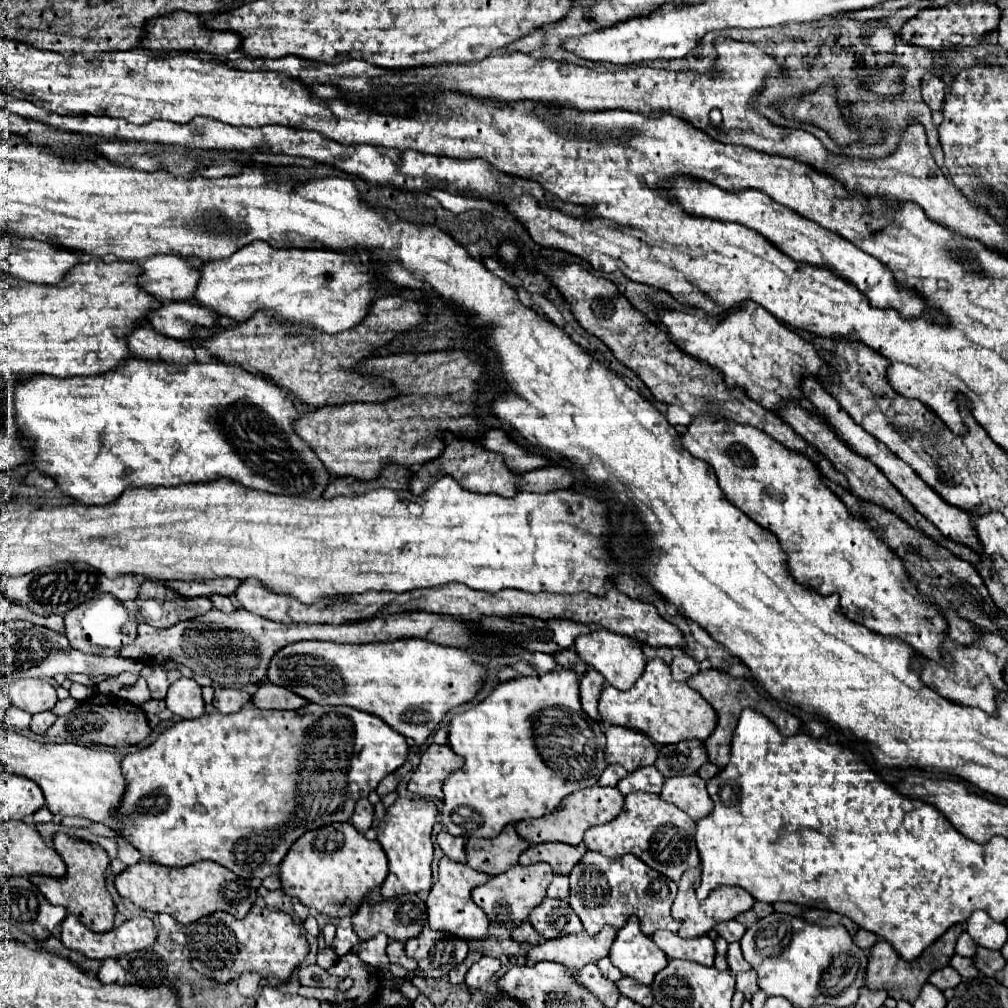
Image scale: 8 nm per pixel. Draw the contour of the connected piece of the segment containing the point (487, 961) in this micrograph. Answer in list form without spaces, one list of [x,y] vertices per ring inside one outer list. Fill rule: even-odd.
[[[483,956],[479,962],[475,962],[475,964],[469,968],[469,972],[467,972],[467,976],[465,976],[465,984],[467,984],[469,988],[479,988],[479,986],[485,984],[487,980],[491,980],[491,978],[499,972],[499,968],[501,968],[501,964],[499,964],[497,958],[493,958],[493,956]]]

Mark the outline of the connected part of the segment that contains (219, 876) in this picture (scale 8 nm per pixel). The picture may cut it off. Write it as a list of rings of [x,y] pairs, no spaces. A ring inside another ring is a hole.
[[[141,860],[115,876],[115,888],[139,908],[157,914],[167,912],[185,926],[217,910],[225,910],[235,918],[245,918],[257,898],[257,890],[249,880],[233,874],[217,862],[195,862],[185,868],[167,868],[151,860]]]

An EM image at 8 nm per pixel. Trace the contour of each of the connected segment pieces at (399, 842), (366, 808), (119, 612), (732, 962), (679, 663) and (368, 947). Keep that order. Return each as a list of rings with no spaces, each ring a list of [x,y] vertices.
[[[399,798],[387,808],[385,820],[379,824],[379,844],[383,846],[389,860],[389,876],[381,884],[381,896],[393,898],[399,894],[417,894],[431,888],[431,862],[433,862],[433,842],[431,830],[435,824],[437,806],[433,800],[409,800]]]
[[[361,798],[355,806],[355,814],[351,818],[351,824],[359,830],[359,832],[367,832],[373,826],[373,806],[369,804],[367,798]]]
[[[97,596],[85,604],[79,604],[79,608],[73,608],[65,614],[65,636],[71,644],[71,648],[81,650],[85,654],[103,654],[103,656],[117,656],[119,650],[127,644],[133,644],[137,638],[137,618],[131,614],[121,600],[115,600],[115,596]]]
[[[739,942],[729,944],[727,962],[729,962],[729,970],[731,970],[733,974],[737,974],[737,972],[743,972],[743,970],[749,970],[749,968],[751,968],[751,964],[747,964],[747,962],[745,962],[745,958],[743,958],[743,954],[741,954],[741,946],[739,946]]]
[[[677,652],[675,654],[673,664],[671,664],[671,672],[673,672],[675,680],[685,682],[689,676],[697,674],[699,670],[701,670],[701,666],[699,666],[699,662],[693,656],[689,656],[687,652]]]
[[[377,934],[371,940],[363,940],[359,942],[353,952],[369,966],[375,966],[379,970],[387,970],[389,968],[389,958],[385,954],[385,948],[389,944],[389,938],[385,934]]]

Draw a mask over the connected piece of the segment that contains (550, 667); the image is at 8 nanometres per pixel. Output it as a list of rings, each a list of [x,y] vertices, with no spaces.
[[[535,652],[535,654],[531,656],[531,664],[539,670],[539,674],[553,672],[553,670],[559,666],[551,654],[541,654],[541,652]]]

